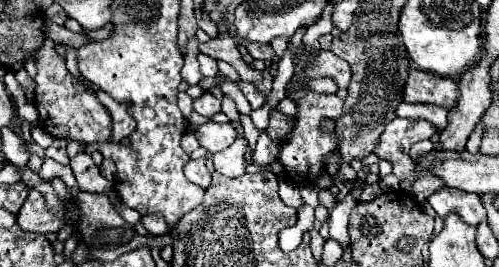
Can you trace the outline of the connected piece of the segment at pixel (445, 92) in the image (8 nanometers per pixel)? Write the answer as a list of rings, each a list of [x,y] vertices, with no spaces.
[[[409,69],[403,87],[403,101],[407,103],[433,103],[445,109],[453,109],[459,99],[459,87],[455,79],[443,79],[439,75],[425,73],[421,69]]]

